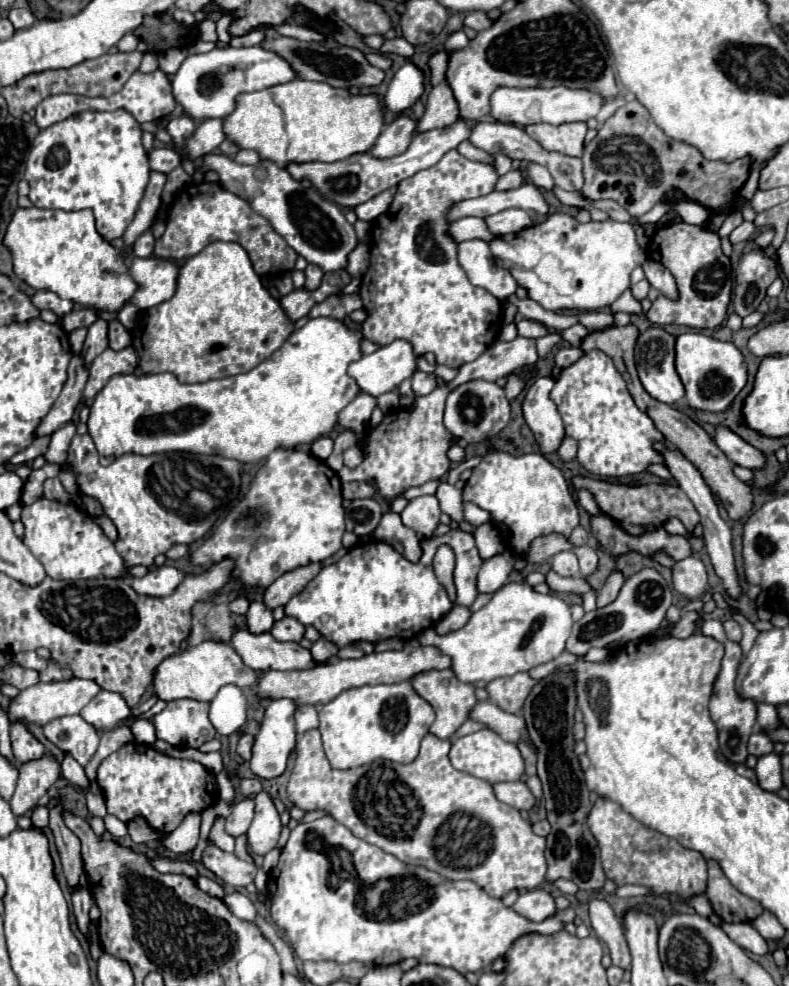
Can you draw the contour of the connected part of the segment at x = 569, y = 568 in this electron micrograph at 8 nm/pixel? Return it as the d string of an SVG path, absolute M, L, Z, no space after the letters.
M560 552L550 560L550 568L560 576L578 576L578 560L572 552Z

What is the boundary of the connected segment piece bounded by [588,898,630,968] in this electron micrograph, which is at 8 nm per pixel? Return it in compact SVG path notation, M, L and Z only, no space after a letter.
M602 898L590 900L588 912L590 912L590 922L592 922L596 936L602 942L606 942L606 946L610 950L612 964L620 966L620 968L628 968L630 966L630 950L628 950L628 944L626 944L626 938L622 932L620 916L616 916L612 906Z

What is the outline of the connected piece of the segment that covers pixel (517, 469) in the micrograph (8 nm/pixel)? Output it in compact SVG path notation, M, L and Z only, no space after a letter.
M486 454L482 462L472 470L462 496L466 502L478 504L490 512L504 544L512 546L510 550L518 556L526 554L526 548L536 536L546 532L560 532L568 538L580 522L578 504L572 498L562 472L544 454Z

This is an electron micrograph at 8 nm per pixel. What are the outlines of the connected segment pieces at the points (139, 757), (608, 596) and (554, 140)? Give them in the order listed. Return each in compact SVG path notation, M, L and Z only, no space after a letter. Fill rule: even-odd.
M124 744L118 752L110 754L98 768L98 786L104 794L106 806L108 806L108 814L114 814L116 818L120 818L122 822L132 822L134 818L142 816L150 828L154 828L160 834L170 834L172 830L176 830L180 826L180 822L188 816L188 814L200 814L206 808L214 806L218 800L218 786L216 786L216 776L204 768L200 762L194 760L178 760L172 756L166 756L158 750L154 750L152 746L142 746L142 744Z
M618 572L610 574L610 578L606 580L604 588L598 592L598 608L604 608L604 606L608 606L610 602L616 600L616 596L618 596L618 592L622 588L622 582L624 582L622 574L618 574Z
M568 122L560 126L528 124L524 126L524 130L546 150L556 150L566 156L582 156L584 136L588 128L586 122Z

